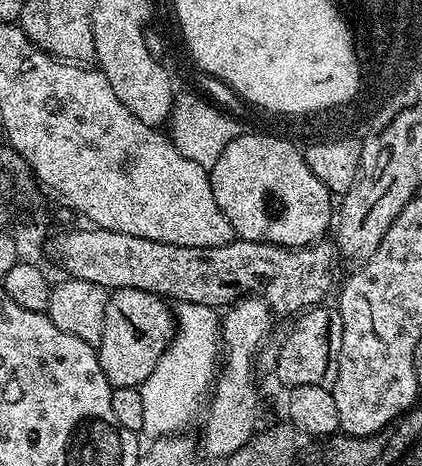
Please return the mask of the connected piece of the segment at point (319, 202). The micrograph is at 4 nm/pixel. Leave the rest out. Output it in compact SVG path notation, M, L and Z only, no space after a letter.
M243 133L230 141L218 161L211 167L212 192L218 201L218 209L230 221L233 232L239 238L255 243L273 243L279 247L307 247L325 238L324 230L334 219L334 196L331 191L310 173L303 150L288 139L276 135L249 135Z

